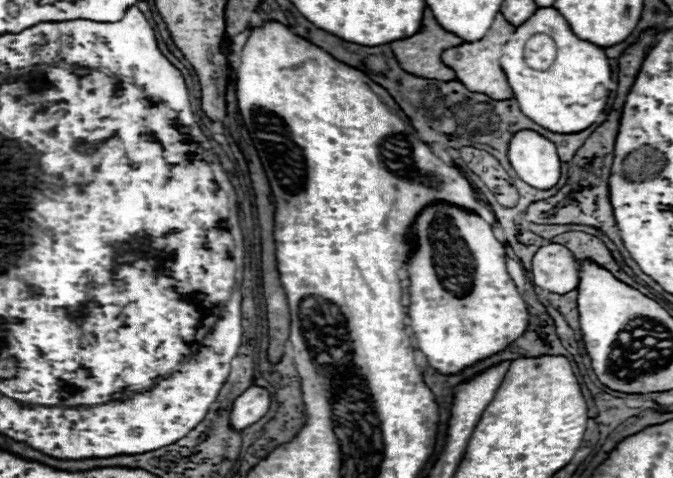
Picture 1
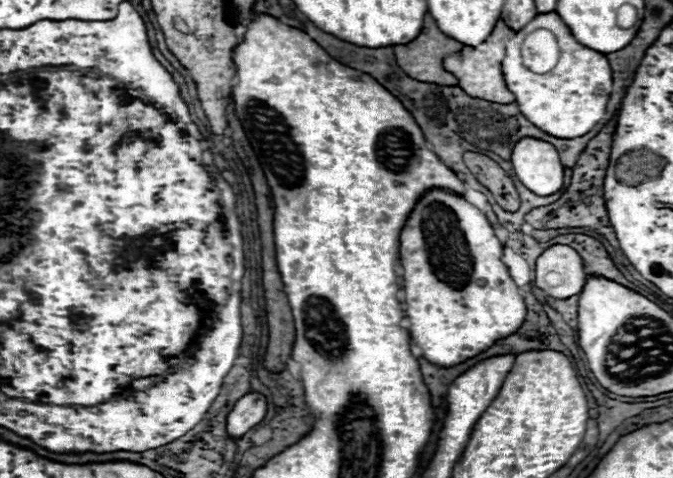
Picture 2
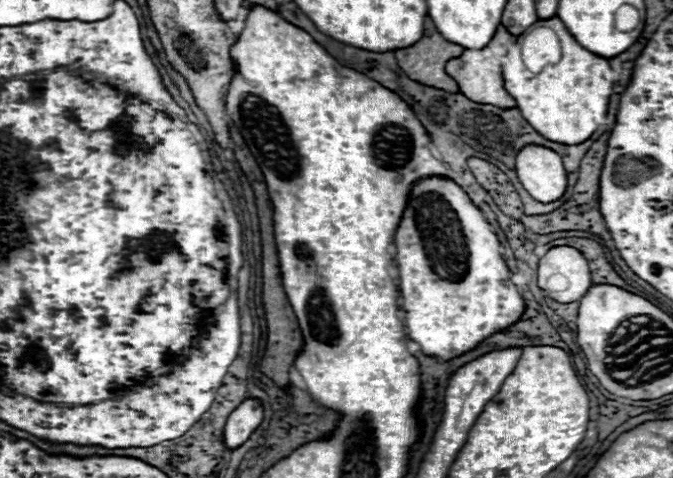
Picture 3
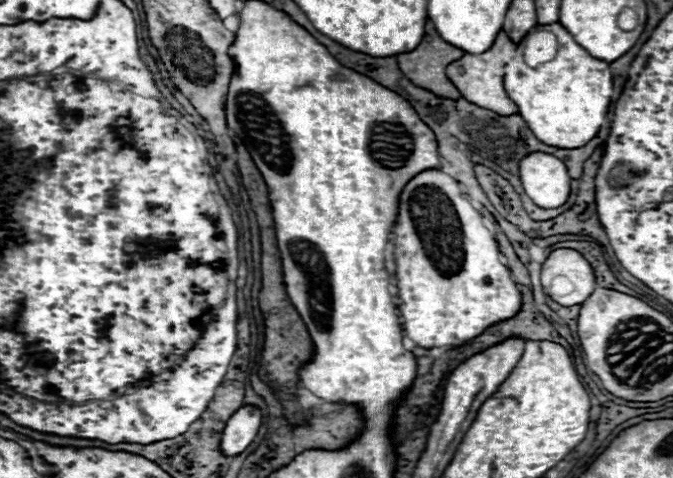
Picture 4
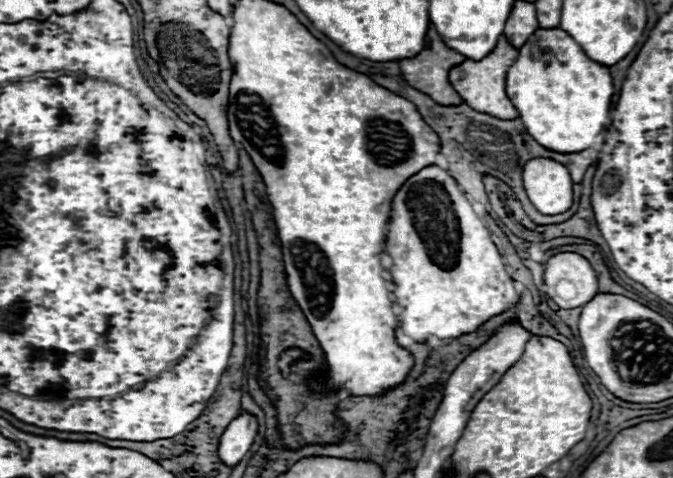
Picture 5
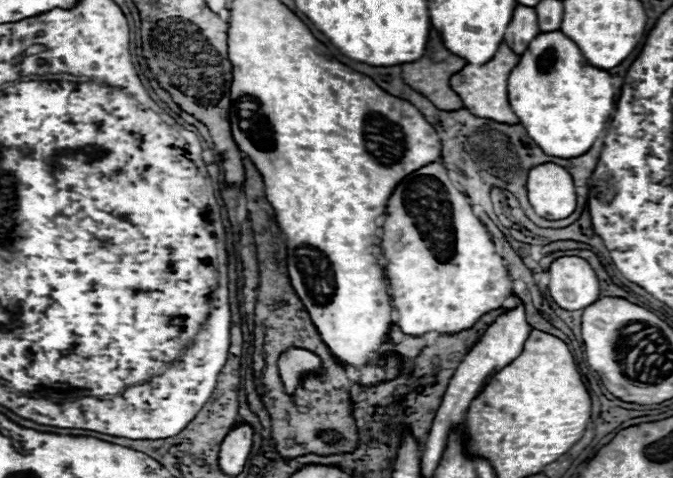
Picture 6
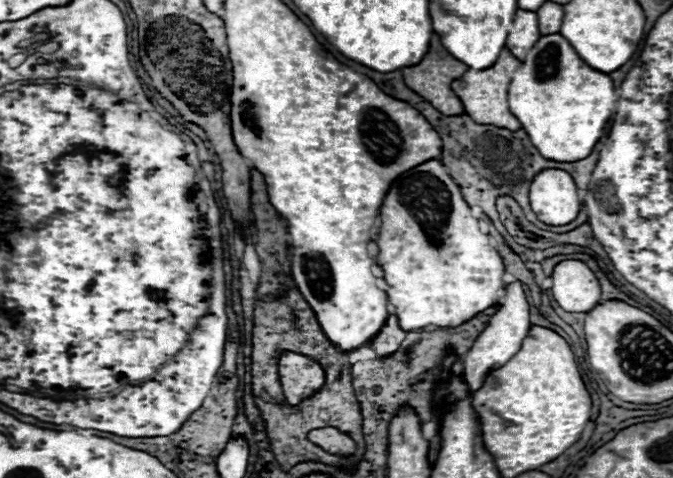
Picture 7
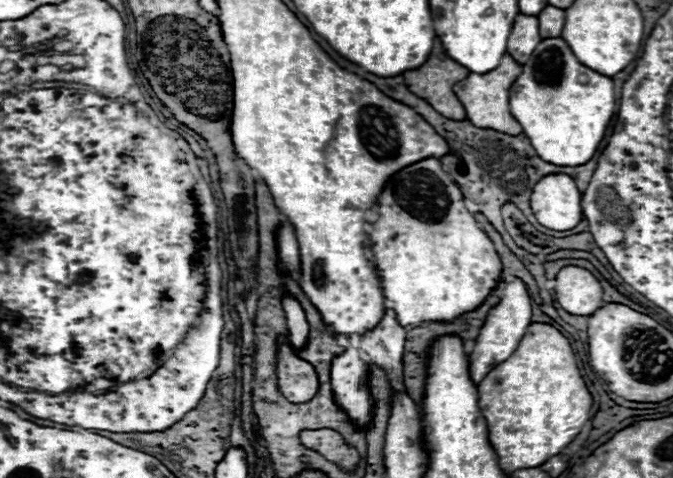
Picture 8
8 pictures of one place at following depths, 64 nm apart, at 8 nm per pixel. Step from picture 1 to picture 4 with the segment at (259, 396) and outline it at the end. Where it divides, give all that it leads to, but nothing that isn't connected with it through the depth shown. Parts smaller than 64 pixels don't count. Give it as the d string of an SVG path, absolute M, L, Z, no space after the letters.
M240 406L230 420L226 422L226 430L222 434L222 452L226 456L236 456L254 440L262 422L262 414L256 406Z

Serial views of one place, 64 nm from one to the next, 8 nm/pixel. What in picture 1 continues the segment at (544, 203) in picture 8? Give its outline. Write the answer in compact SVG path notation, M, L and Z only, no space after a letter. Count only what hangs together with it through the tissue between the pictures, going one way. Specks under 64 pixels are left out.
M520 130L510 138L508 160L518 178L534 188L550 188L560 178L560 158L554 142L534 130Z

